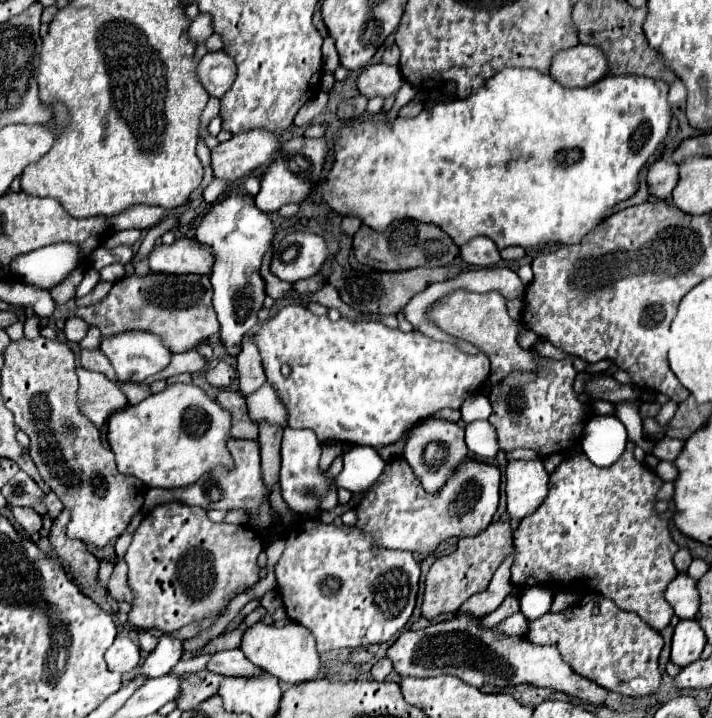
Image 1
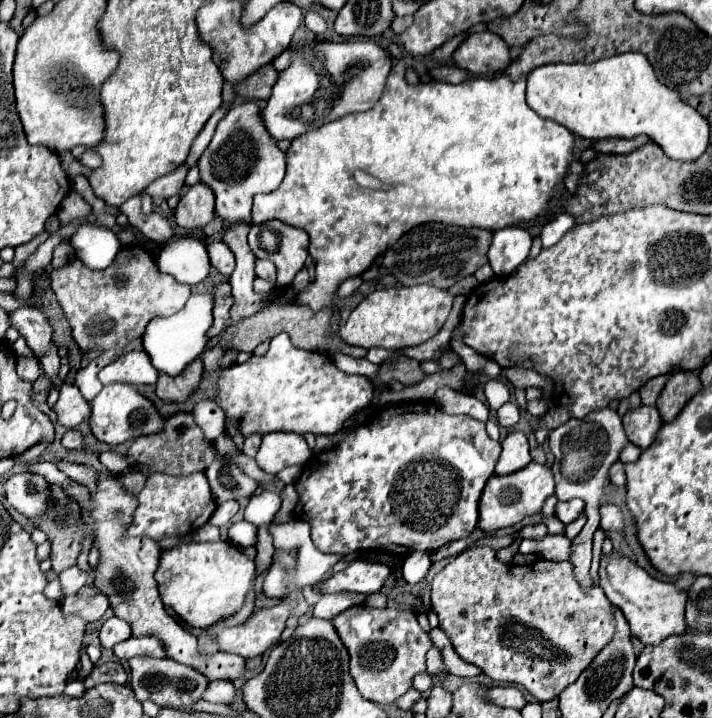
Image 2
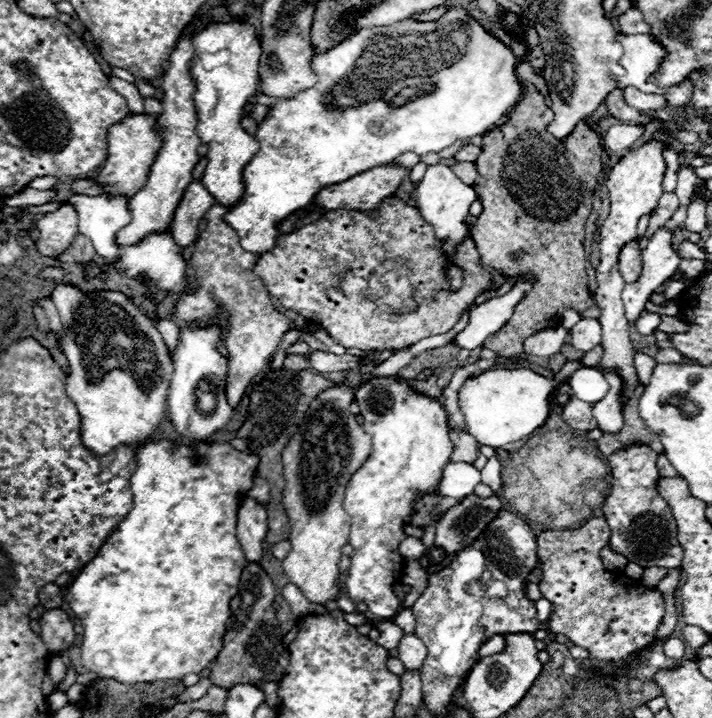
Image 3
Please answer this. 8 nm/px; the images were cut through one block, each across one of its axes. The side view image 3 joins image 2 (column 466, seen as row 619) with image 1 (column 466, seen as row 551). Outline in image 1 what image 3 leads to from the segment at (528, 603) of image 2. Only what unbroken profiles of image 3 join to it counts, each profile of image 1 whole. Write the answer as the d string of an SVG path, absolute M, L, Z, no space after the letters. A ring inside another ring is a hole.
M508 520L492 522L478 536L460 538L456 550L450 555L438 558L438 562L434 562L434 566L430 568L430 572L426 576L422 614L426 618L434 618L442 612L458 612L462 602L466 602L470 596L484 592L488 588L488 582L490 582L494 570L506 558L510 548L512 548L512 530L510 530Z

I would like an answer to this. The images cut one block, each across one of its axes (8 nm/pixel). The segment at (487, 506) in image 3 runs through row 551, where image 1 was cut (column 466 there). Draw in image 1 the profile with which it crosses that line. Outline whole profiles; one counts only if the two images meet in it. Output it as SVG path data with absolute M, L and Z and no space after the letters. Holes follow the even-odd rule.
M422 420L418 422L416 426L412 426L408 430L408 440L406 440L406 448L404 448L404 458L406 462L410 464L414 476L420 480L422 488L428 492L428 494L438 494L446 480L456 472L456 468L468 460L468 446L464 442L464 430L458 428L454 422L446 422L446 420ZM434 444L436 452L434 454L434 460L428 462L426 460L426 448Z

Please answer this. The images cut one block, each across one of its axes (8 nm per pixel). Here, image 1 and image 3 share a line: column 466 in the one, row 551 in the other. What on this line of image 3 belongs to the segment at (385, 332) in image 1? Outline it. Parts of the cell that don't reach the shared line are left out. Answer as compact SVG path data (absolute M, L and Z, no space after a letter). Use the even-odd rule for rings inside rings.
M394 376L370 378L362 386L358 386L354 400L358 402L360 414L364 418L364 432L372 438L372 452L364 466L356 470L356 474L352 474L344 494L344 510L352 518L348 544L354 548L354 554L350 556L352 566L348 576L340 576L340 588L348 590L352 602L366 602L368 610L374 616L392 618L402 606L402 602L392 592L392 584L402 578L404 566L404 558L398 554L398 544L406 538L402 530L412 516L412 502L416 498L416 492L432 492L438 488L442 470L452 454L452 440L448 436L446 410L442 402L412 390L406 382L396 380Z

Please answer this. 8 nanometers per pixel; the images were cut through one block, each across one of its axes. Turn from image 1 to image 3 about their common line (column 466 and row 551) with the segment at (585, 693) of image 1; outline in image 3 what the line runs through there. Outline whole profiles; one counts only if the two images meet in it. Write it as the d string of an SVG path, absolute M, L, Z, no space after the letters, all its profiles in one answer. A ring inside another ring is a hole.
M626 446L608 456L612 490L602 506L604 518L610 526L610 548L642 568L678 568L684 550L678 544L678 526L670 514L668 502L658 494L658 468L656 452L650 446ZM662 558L662 560L656 560Z

